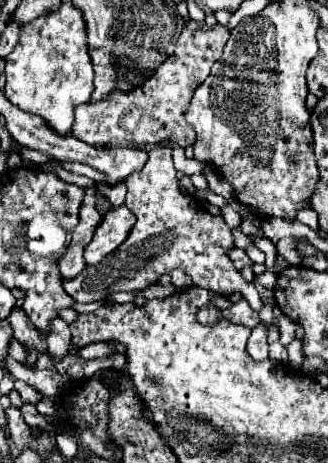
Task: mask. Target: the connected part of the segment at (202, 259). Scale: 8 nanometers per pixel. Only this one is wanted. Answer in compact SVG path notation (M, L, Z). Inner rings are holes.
M155 146L153 150L149 150L147 164L125 180L129 188L125 204L137 216L137 222L127 240L115 252L105 256L97 266L85 266L85 270L77 278L63 282L65 292L71 294L75 302L99 302L107 296L107 290L145 290L147 286L157 284L159 276L181 268L193 278L195 286L213 290L223 296L241 292L255 310L263 306L257 288L243 280L241 272L235 270L231 258L227 256L227 252L235 246L229 226L221 216L209 214L193 196L179 190L176 172L171 146Z

